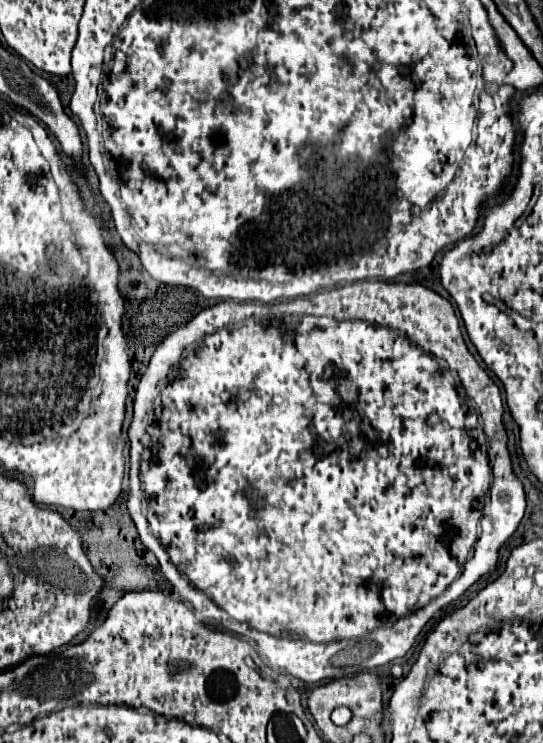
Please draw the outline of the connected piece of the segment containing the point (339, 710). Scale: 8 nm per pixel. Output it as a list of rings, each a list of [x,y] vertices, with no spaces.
[[[336,707],[334,711],[332,711],[332,721],[336,723],[336,725],[346,725],[350,719],[352,719],[352,715],[350,715],[352,711],[348,709],[348,707]]]

